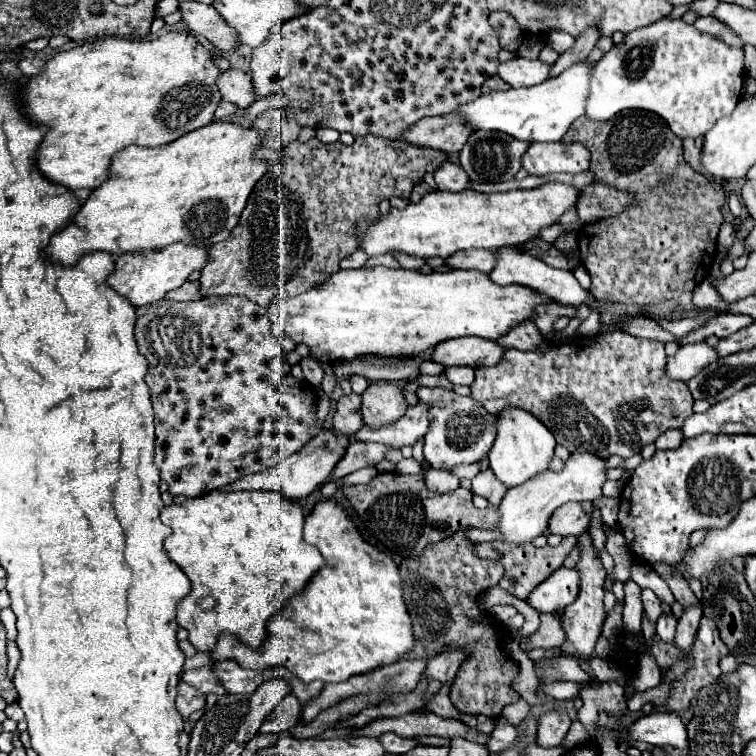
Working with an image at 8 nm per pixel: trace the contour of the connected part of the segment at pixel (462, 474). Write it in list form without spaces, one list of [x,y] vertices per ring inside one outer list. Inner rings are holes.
[[[470,464],[470,466],[458,466],[454,468],[451,472],[458,476],[459,479],[472,480],[482,468],[478,464]],[[478,468],[478,470],[476,470]],[[472,476],[472,478],[470,478]]]

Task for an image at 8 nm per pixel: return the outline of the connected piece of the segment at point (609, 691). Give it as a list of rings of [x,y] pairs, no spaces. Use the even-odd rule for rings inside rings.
[[[590,674],[588,686],[580,688],[580,698],[584,706],[578,710],[578,720],[592,734],[598,728],[598,712],[622,712],[622,692],[624,686],[618,680],[610,680],[606,684],[596,682]]]

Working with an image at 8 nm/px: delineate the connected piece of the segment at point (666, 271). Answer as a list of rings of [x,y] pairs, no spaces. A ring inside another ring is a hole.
[[[622,110],[610,120],[596,122],[588,116],[580,116],[566,132],[562,142],[582,142],[592,152],[590,172],[594,172],[600,182],[610,184],[614,188],[632,192],[638,196],[638,202],[628,208],[626,212],[604,218],[598,222],[584,224],[578,230],[578,248],[584,268],[588,270],[592,278],[590,292],[606,302],[606,306],[600,312],[600,322],[610,328],[612,324],[624,320],[624,318],[636,318],[642,316],[640,310],[646,306],[660,304],[664,300],[674,300],[678,304],[676,310],[672,310],[666,316],[652,316],[654,320],[682,320],[688,318],[694,312],[692,304],[692,290],[698,286],[712,270],[712,264],[716,260],[716,238],[722,218],[722,206],[726,202],[726,192],[720,184],[706,180],[702,174],[696,174],[682,158],[682,140],[672,134],[668,124],[652,112],[644,110]],[[622,292],[636,292],[636,300],[620,300]]]

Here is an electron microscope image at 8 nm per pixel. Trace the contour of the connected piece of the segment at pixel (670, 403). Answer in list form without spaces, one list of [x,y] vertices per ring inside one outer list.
[[[628,332],[598,334],[592,338],[578,336],[560,344],[546,342],[538,352],[506,350],[498,364],[476,368],[476,378],[470,384],[470,396],[490,414],[498,414],[504,406],[528,410],[554,434],[556,442],[570,452],[590,452],[600,458],[630,458],[638,454],[644,444],[656,442],[656,438],[668,428],[680,428],[684,420],[692,416],[694,398],[690,396],[686,382],[670,380],[662,372],[664,364],[664,344],[656,340],[636,338]]]

